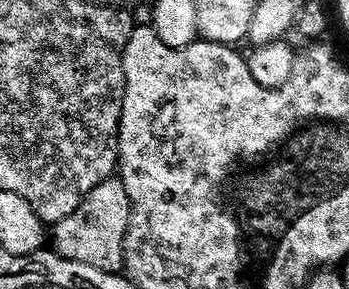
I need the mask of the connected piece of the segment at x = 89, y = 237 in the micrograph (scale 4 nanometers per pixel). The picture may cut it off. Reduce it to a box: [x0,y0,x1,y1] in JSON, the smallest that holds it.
[49,178,128,273]

